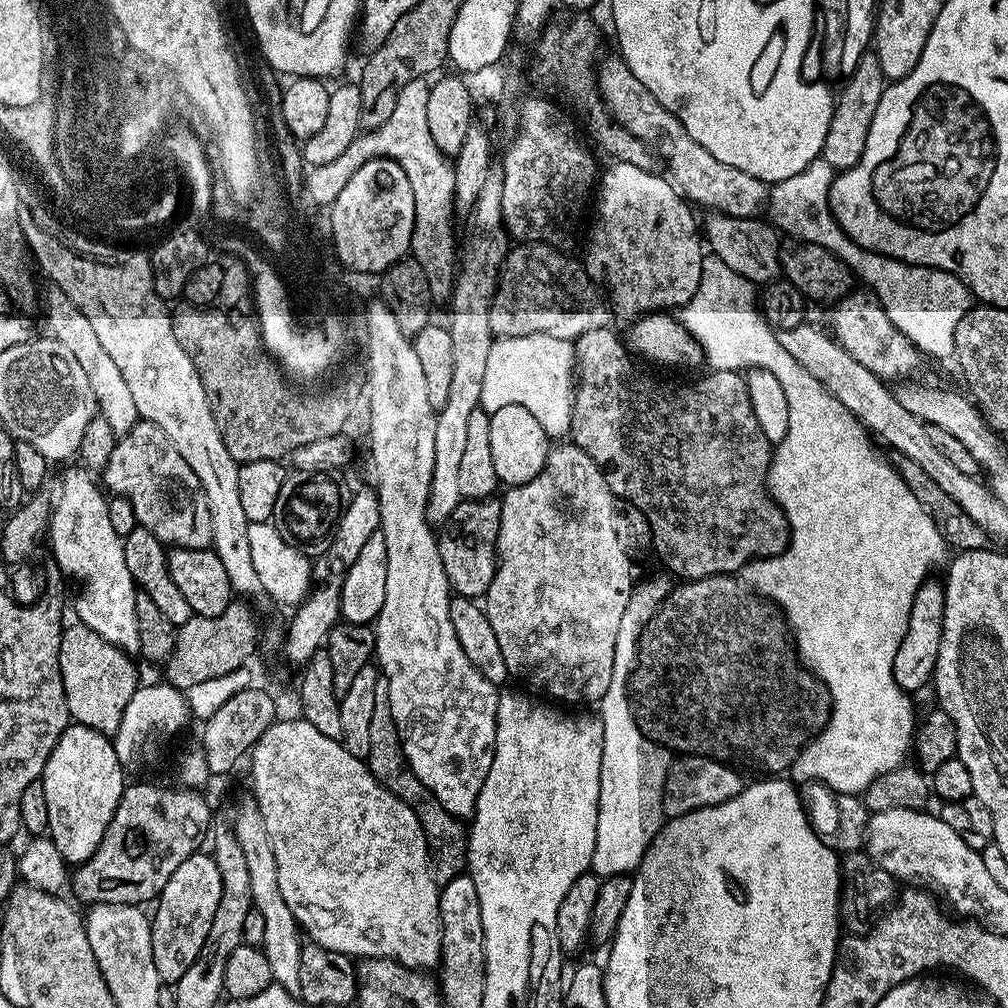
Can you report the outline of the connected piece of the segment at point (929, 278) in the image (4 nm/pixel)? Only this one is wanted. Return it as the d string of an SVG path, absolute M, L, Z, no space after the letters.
M817 158L806 166L806 170L802 170L802 174L794 174L794 178L771 185L766 209L767 215L772 215L771 223L789 237L830 250L830 254L834 254L859 279L861 276L869 284L865 285L880 301L892 325L925 357L944 360L948 356L949 359L956 351L954 332L958 330L958 322L962 322L970 307L968 287L949 272L892 260L854 243L842 226L838 226L828 205L828 191L833 179L834 169L824 159Z

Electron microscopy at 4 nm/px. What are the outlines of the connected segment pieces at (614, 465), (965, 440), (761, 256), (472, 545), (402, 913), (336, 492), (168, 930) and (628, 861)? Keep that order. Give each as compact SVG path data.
M611 327L589 330L574 341L574 391L570 440L582 450L586 450L586 454L590 454L590 458L604 473L613 497L638 506L638 510L646 514L646 522L650 522L654 556L657 556L669 568L667 571L673 577L680 576L676 578L687 582L701 580L707 576L736 574L751 560L762 556L777 556L783 552L788 546L788 519L784 517L784 511L768 494L768 467L772 461L774 446L758 426L758 420L754 416L754 409L750 402L750 394L747 393L745 377L739 371L712 370L707 373L709 376L704 376L693 384L663 384L662 381L655 380L654 377L647 376L646 373L636 369L637 361L630 355L625 341L621 337L619 340L612 331Z
M904 382L895 389L898 402L902 402L905 410L910 410L910 414L932 428L941 428L946 430L946 434L954 434L954 438L958 438L958 442L962 442L962 446L970 450L970 455L980 463L981 469L996 470L1005 463L1004 452L1000 449L1001 439L989 428L980 409L963 391L947 392L944 388L923 388L920 384L912 383L916 382Z
M712 214L709 217L705 224L703 221L702 236L711 255L726 262L726 266L730 266L730 270L734 270L739 276L746 278L753 286L767 286L781 275L781 237L771 223L763 224L763 219L760 218L747 220L723 214Z
M461 499L460 504L445 520L438 532L436 545L446 570L449 589L457 596L483 598L496 573L496 543L500 525L500 500Z
M303 718L297 720L277 719L258 738L258 742L250 753L252 760L251 791L262 810L262 819L266 822L266 834L270 834L270 846L274 846L274 862L278 862L278 887L282 890L282 898L286 898L286 906L290 906L290 914L294 914L297 924L310 935L311 943L326 946L326 950L341 952L343 956L367 958L369 956L385 956L417 970L432 970L440 962L440 888L432 877L432 869L428 862L428 843L426 834L418 822L418 818L405 800L399 800L390 789L384 788L376 780L367 763L360 760L350 750L346 750L339 740L326 738L310 722Z
M292 470L285 475L282 482L271 523L276 525L278 534L282 534L282 538L290 542L290 546L309 558L315 558L327 550L344 513L346 491L344 492L336 478L331 472Z
M207 851L193 852L178 870L174 870L174 874L170 874L170 882L166 882L155 901L156 913L153 911L150 916L154 970L158 970L158 978L165 985L176 985L182 974L194 966L194 958L198 958L206 934L210 934L210 922L214 922L218 898L222 898L222 874L218 874L218 866Z
M652 576L633 587L630 602L626 602L626 614L622 614L622 626L618 626L618 635L614 637L614 674L610 674L610 687L598 702L598 715L602 722L602 766L598 834L591 871L601 878L635 873L666 820L662 794L670 752L642 734L636 725L636 713L628 691L628 681L632 679L632 668L636 664L636 641L670 591L669 577L664 576Z

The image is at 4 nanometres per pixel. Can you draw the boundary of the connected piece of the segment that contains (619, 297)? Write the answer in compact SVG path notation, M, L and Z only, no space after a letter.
M612 162L607 166L609 168L605 172L603 169L598 180L600 201L596 204L596 225L588 240L592 250L592 256L586 260L589 276L597 282L605 280L608 283L607 295L611 297L611 307L615 311L617 308L627 318L639 318L650 312L683 309L698 290L702 278L702 262L706 255L698 231L698 220L696 224L689 201L663 175L656 176L655 171L638 170L638 166L630 166L630 162Z

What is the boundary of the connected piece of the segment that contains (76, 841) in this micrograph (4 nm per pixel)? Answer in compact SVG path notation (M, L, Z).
M72 722L58 738L44 767L42 783L46 790L47 835L58 846L65 864L85 864L98 850L126 787L124 772L116 745L105 733Z

